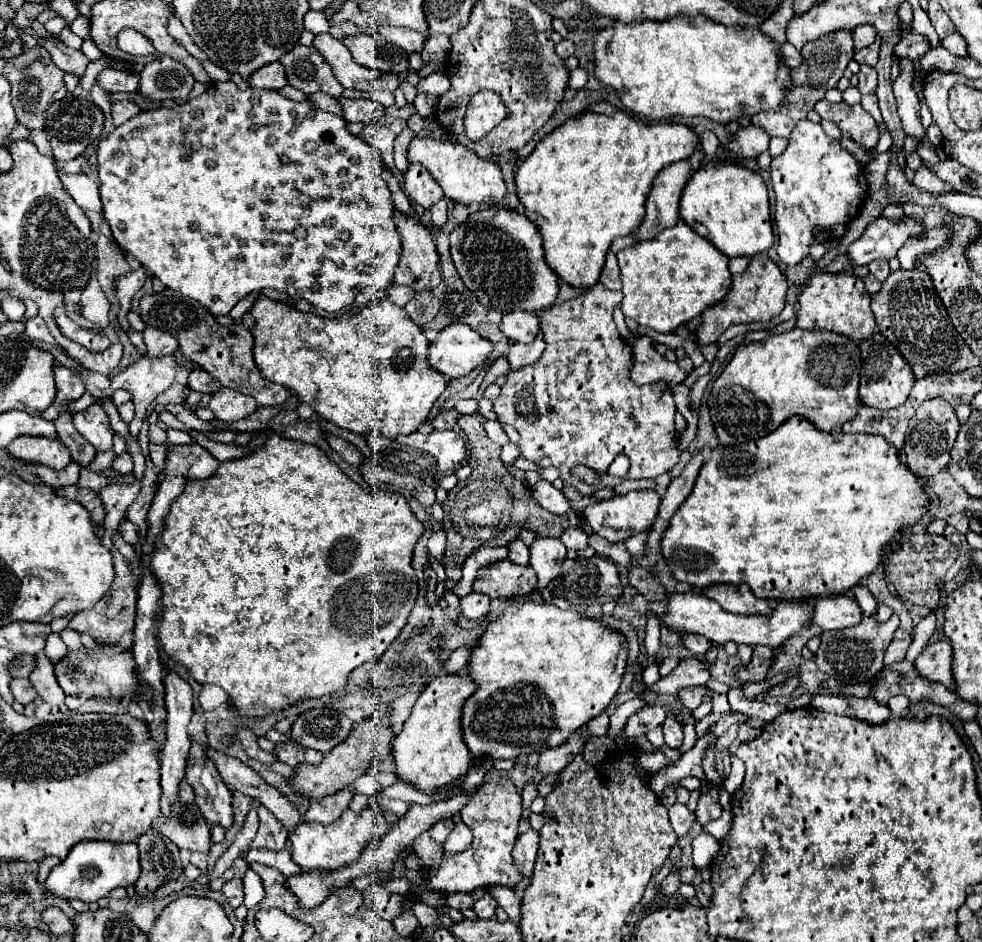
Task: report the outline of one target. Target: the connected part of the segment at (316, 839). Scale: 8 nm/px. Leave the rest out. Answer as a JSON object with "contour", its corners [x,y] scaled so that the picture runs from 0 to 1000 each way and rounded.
{"contour":[[[377,856],[367,862],[360,862],[354,858],[348,862],[344,873],[342,875],[338,873],[336,877],[308,873],[299,881],[299,885],[295,885],[297,911],[308,919],[310,926],[324,924],[324,921],[342,924],[346,919],[354,919],[354,917],[363,915],[363,911],[367,911],[367,907],[371,904],[371,898],[375,898],[375,894],[379,894],[383,890],[389,890],[391,885],[395,885],[395,881],[397,881],[397,875],[389,866],[389,862],[385,862]]]}

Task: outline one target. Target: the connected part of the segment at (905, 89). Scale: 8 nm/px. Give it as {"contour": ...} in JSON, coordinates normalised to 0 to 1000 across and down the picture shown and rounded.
{"contour":[[[923,62],[916,64],[916,70],[919,70],[919,76],[910,85],[910,102],[912,102],[912,108],[914,108],[914,123],[919,127],[919,136],[921,136],[923,144],[929,144],[935,153],[939,153],[939,149],[943,144],[943,138],[937,130],[935,104],[933,104],[929,91],[927,91],[931,70]]]}

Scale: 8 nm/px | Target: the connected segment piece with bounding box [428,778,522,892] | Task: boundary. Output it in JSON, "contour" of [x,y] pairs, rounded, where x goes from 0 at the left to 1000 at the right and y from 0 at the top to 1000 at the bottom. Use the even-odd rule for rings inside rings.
{"contour":[[[501,826],[491,832],[485,841],[485,847],[473,856],[470,873],[481,881],[483,892],[477,902],[462,907],[450,913],[444,926],[436,926],[436,941],[446,947],[481,947],[493,941],[517,941],[523,943],[532,932],[525,919],[521,919],[521,898],[527,890],[527,873],[532,868],[532,849],[517,826]],[[515,864],[515,868],[511,866]]]}

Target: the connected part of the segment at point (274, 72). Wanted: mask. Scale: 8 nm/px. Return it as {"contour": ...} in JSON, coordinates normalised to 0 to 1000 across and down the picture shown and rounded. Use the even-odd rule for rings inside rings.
{"contour":[[[277,66],[273,70],[267,70],[253,83],[253,89],[257,93],[273,93],[273,96],[285,96],[291,91],[291,81],[289,81],[289,70],[285,66]]]}

